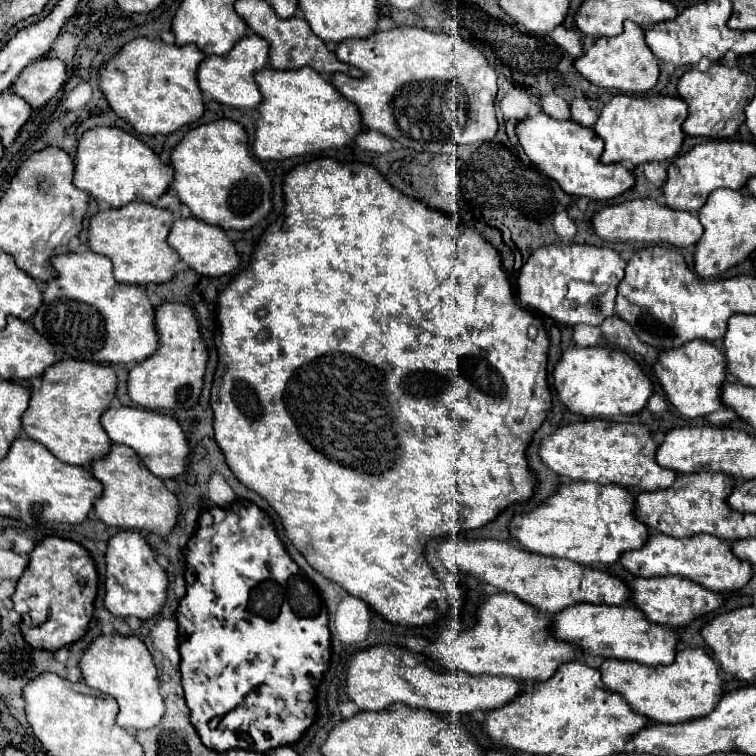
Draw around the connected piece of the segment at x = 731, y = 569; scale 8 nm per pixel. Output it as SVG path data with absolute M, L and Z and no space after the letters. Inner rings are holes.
M654 532L654 534L650 534L646 546L622 554L620 564L632 576L652 578L652 576L676 574L676 576L690 578L696 584L700 584L708 590L714 590L714 592L738 590L738 588L746 586L752 578L752 564L734 556L730 542L710 536L710 534L698 534L698 536L690 536L690 538L674 538L674 536Z

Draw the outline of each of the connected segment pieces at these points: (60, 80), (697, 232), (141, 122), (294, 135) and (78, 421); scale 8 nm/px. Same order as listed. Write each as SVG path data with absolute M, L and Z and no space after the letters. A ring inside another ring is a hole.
M42 58L24 68L14 82L14 92L22 96L32 108L44 106L54 98L66 82L66 64L58 58Z
M644 198L644 200L632 200L616 206L606 206L594 216L592 224L594 224L594 232L606 242L634 240L634 242L648 242L648 244L672 244L676 248L694 246L704 232L698 220L698 214L686 212L686 210L674 210L666 204L656 202L656 198Z
M136 38L128 42L108 64L100 68L100 88L112 106L112 110L130 122L136 132L146 136L156 134L172 134L180 130L186 124L198 122L206 110L202 90L198 86L198 66L204 60L204 52L198 46L176 46L176 44L164 44L162 40L150 40L150 38Z
M266 68L256 74L256 82L264 96L258 106L260 118L256 120L256 140L254 154L262 160L286 160L306 154L316 154L322 150L342 150L354 142L354 138L362 132L362 116L358 114L358 106L346 100L324 76L314 72L312 68L300 70L274 70Z
M62 360L50 366L42 376L42 386L32 390L30 406L22 416L22 426L30 438L44 444L58 460L74 466L90 466L110 452L112 440L100 424L100 416L110 408L116 396L116 374L110 366Z

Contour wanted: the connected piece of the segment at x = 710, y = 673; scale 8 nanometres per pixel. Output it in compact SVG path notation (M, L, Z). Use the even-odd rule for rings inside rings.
M702 648L680 650L676 654L676 660L668 666L646 666L640 662L612 658L604 660L600 672L602 682L610 690L620 692L638 714L644 714L656 724L674 724L704 718L718 706L724 692L724 680L718 674L716 662Z

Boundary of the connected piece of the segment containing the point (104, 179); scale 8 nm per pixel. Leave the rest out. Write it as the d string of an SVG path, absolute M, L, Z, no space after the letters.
M94 128L80 138L74 184L112 208L122 208L130 202L156 202L168 192L172 180L174 170L152 148L122 128Z

